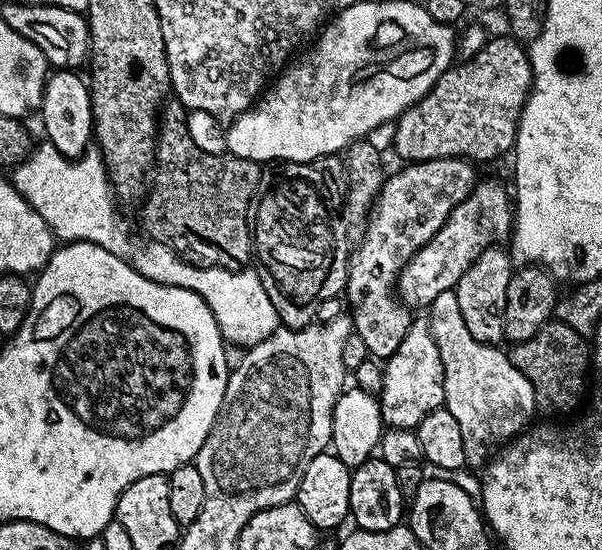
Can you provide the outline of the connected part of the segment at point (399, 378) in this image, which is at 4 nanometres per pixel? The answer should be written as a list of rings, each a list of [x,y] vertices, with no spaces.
[[[414,318],[410,322],[407,337],[403,337],[392,357],[384,360],[383,370],[385,376],[379,402],[381,416],[390,428],[416,429],[427,413],[444,404],[443,361],[439,357],[439,345],[435,345],[428,318]]]

